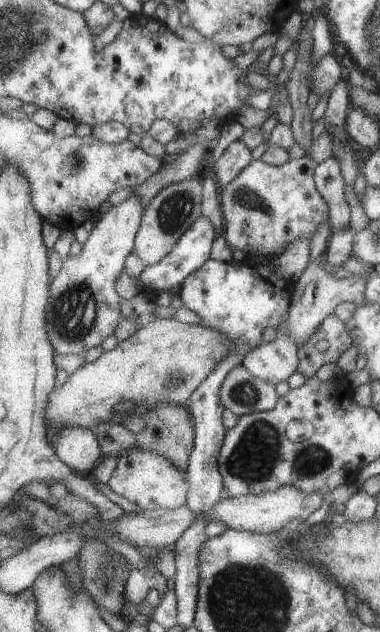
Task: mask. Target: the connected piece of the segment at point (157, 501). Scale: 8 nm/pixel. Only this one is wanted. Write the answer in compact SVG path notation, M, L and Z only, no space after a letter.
M137 446L117 459L115 469L106 485L111 491L126 498L128 502L136 504L142 510L156 510L157 508L172 510L181 507L185 504L187 493L185 471L175 469L160 455L140 450Z

